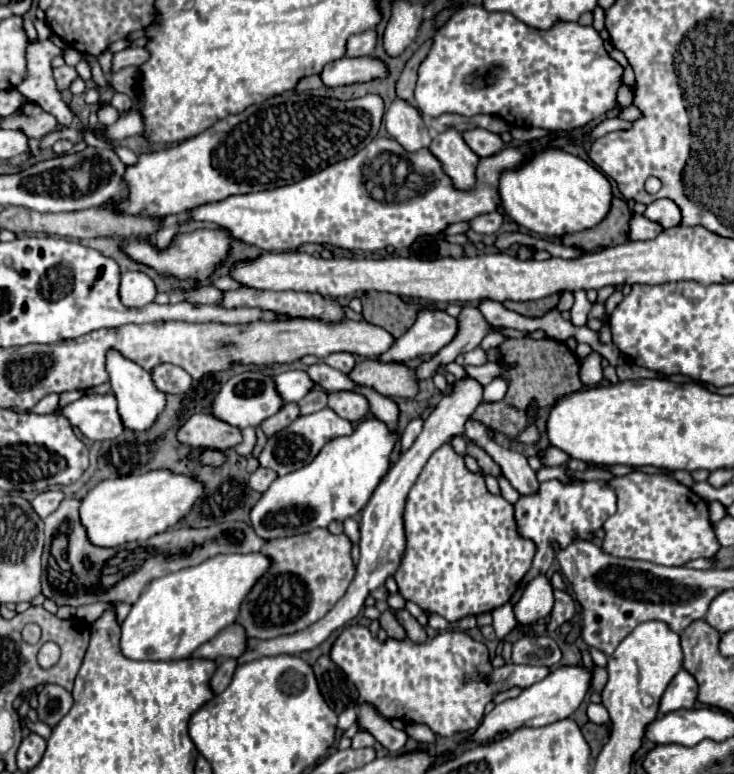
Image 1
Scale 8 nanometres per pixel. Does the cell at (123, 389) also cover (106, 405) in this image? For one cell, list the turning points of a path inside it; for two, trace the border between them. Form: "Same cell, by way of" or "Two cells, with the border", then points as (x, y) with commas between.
Two cells, with the border (109, 391), (111, 393), (114, 393), (114, 396), (116, 396), (117, 411), (120, 415), (121, 423), (124, 425), (125, 429)

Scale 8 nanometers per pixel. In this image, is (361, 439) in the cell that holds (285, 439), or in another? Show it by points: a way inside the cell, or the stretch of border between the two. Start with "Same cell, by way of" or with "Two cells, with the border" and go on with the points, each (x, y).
Two cells, with the border (303, 467), (309, 466), (310, 462), (318, 456), (320, 450), (330, 440), (335, 440), (342, 436), (350, 436), (350, 434), (354, 433), (355, 429)

